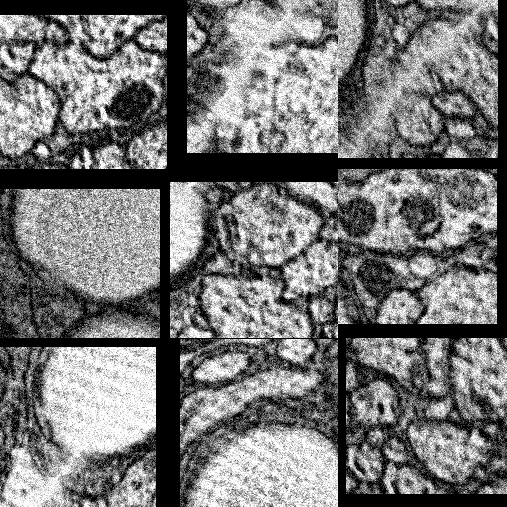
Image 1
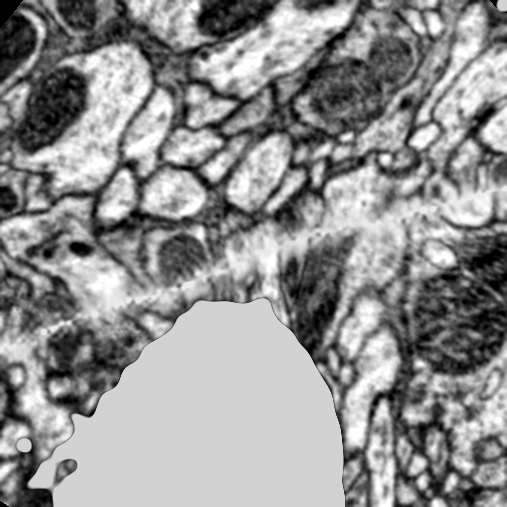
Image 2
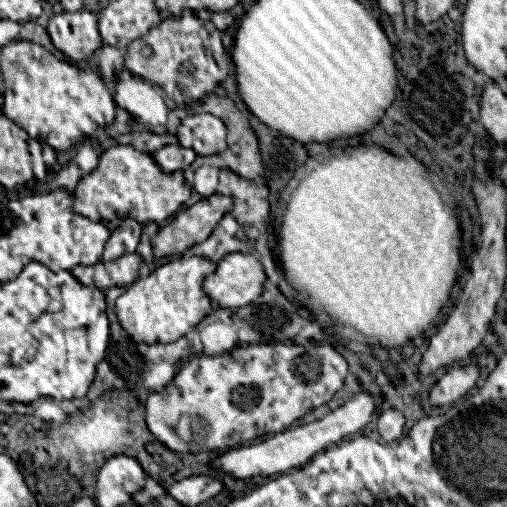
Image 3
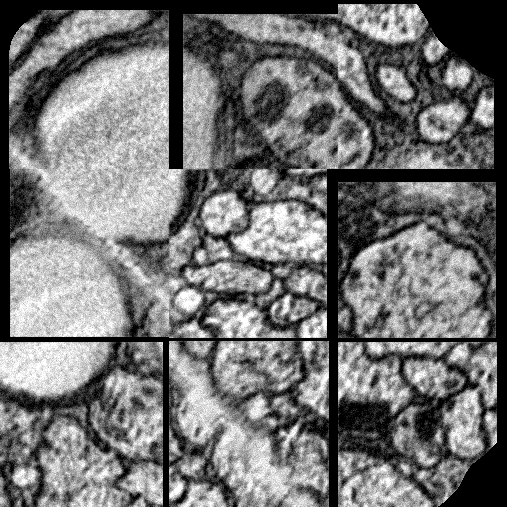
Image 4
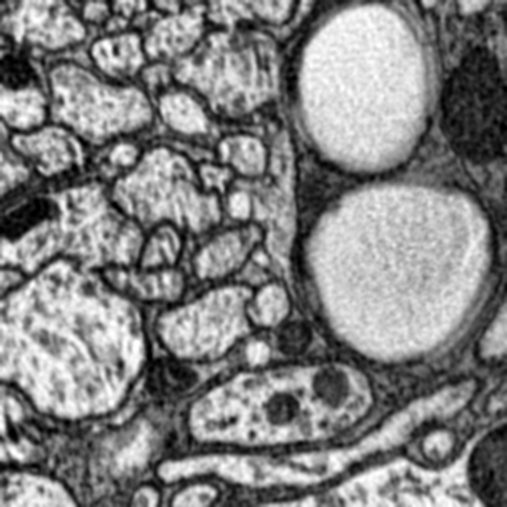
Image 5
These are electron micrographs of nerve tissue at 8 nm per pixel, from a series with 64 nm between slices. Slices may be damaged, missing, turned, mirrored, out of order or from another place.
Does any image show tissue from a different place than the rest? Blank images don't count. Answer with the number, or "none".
2

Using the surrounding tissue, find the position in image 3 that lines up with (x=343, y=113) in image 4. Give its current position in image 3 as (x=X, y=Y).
(x=209, y=434)

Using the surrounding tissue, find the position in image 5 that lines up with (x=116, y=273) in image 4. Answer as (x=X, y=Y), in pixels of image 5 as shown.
(x=341, y=163)

